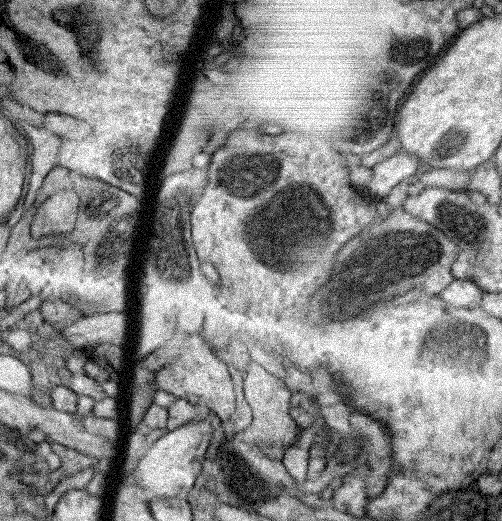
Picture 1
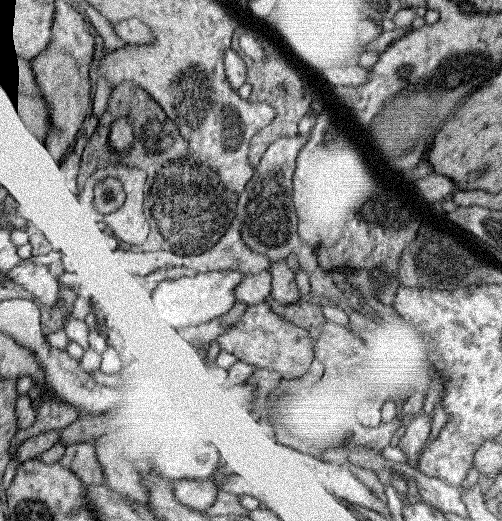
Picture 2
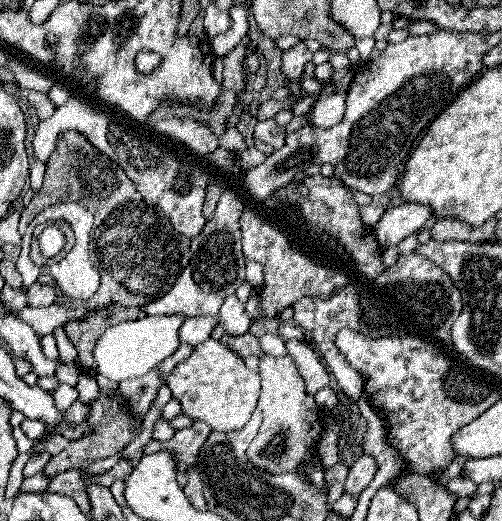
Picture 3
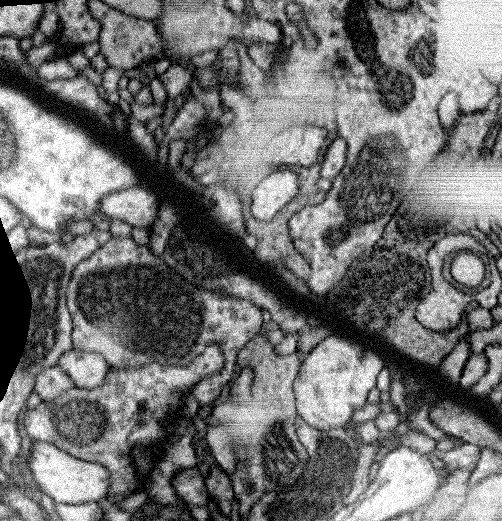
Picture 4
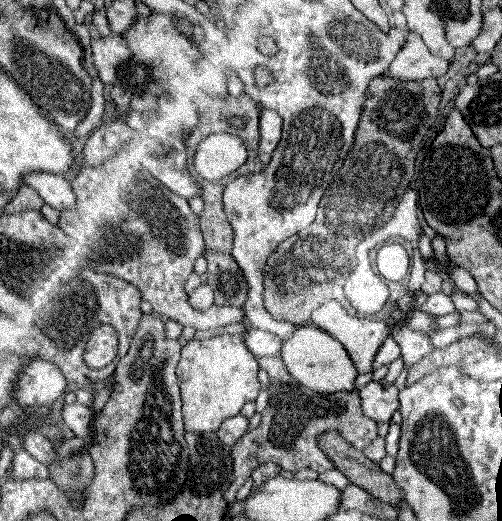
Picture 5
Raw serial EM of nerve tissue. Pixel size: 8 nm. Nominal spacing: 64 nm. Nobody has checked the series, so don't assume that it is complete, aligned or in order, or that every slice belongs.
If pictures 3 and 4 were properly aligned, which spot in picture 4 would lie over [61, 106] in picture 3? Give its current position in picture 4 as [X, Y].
[449, 141]

